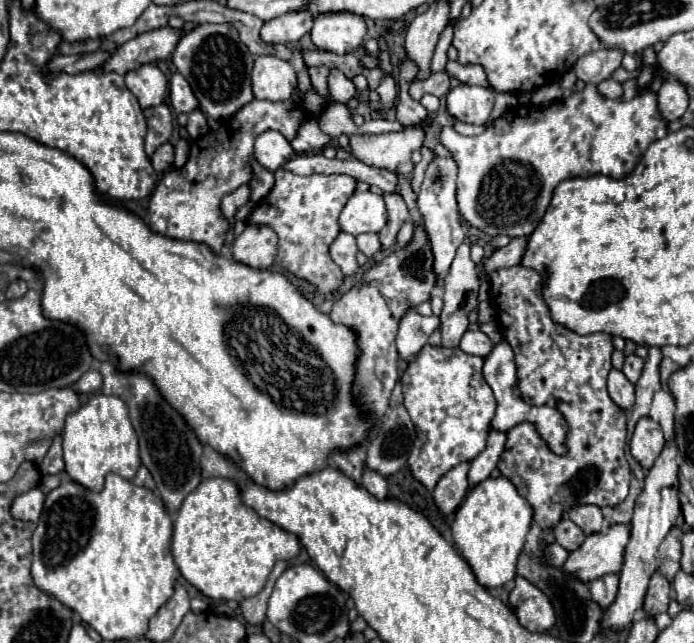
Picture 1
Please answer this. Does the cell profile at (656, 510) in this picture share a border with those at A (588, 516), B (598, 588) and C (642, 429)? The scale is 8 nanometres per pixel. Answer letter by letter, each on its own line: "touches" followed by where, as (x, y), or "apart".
A: apart
B: touches (616, 594)
C: touches (658, 456)

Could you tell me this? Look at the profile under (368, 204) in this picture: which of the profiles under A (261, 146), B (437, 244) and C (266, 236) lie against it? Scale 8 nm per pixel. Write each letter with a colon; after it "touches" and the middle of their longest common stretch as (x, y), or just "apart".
A: apart
B: apart
C: apart

